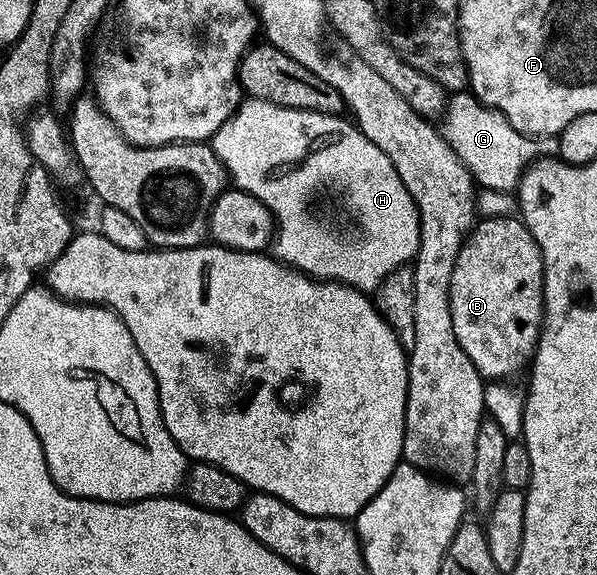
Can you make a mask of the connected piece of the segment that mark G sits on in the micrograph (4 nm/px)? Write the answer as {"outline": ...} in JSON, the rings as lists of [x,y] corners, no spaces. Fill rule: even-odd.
{"outline":[[[467,91],[454,92],[448,98],[441,118],[441,132],[470,171],[472,180],[484,189],[514,190],[531,161],[540,156],[556,156],[559,149],[556,138],[527,138],[517,132],[503,113],[480,104],[474,94]]]}

